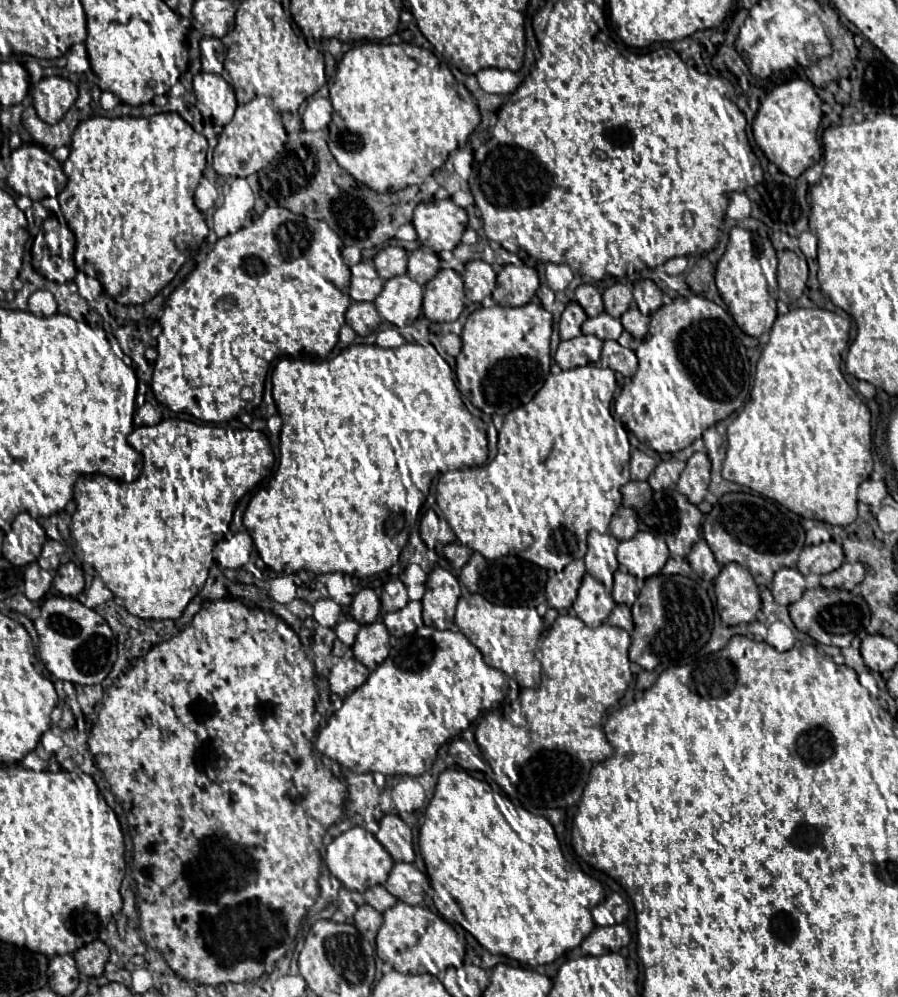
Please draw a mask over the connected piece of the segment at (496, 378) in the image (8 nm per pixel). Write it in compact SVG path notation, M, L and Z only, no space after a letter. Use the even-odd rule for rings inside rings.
M539 304L521 308L477 308L465 322L461 340L463 348L457 356L459 392L485 414L509 414L527 404L549 376L551 352L549 340L553 330L551 314Z

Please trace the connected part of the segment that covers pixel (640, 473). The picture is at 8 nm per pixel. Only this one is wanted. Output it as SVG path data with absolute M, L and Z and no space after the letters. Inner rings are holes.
M641 450L631 452L631 480L647 480L657 466L657 460Z

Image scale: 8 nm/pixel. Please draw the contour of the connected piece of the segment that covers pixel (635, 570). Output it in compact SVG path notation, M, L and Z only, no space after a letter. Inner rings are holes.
M637 532L631 540L619 542L617 560L635 578L649 578L661 572L669 558L669 550L663 538L651 532Z

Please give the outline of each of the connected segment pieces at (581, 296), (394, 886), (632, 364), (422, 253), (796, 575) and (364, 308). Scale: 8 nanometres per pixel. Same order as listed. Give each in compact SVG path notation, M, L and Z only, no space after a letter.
M581 284L575 290L575 298L583 306L583 310L585 310L587 316L595 316L595 314L603 312L603 298L601 298L601 292L595 286Z
M395 862L393 870L389 872L389 878L385 882L385 888L401 902L407 902L411 906L417 906L423 902L429 880L423 872L419 872L413 864L407 862Z
M605 340L603 342L603 350L601 350L601 362L623 374L623 376L633 376L635 370L637 370L637 356L633 350L629 348L623 348L619 342L615 340Z
M417 248L415 252L409 254L409 266L407 266L407 274L419 282L419 286L425 286L431 278L435 278L435 274L439 272L439 256L431 250L425 248Z
M783 568L773 578L771 594L777 604L789 606L789 604L797 602L801 598L803 590L805 590L805 578L801 576L801 572L797 568Z
M351 302L345 320L359 336L373 334L381 324L381 316L371 302Z

